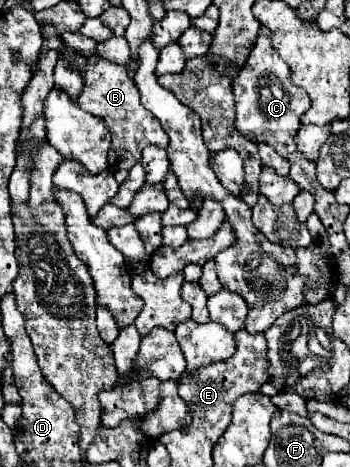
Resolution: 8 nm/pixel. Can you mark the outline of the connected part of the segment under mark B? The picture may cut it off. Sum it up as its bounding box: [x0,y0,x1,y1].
[42,27,168,171]

